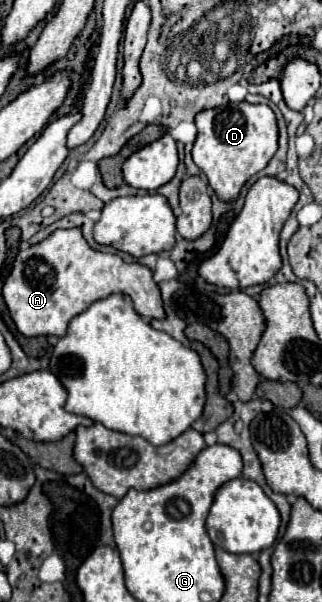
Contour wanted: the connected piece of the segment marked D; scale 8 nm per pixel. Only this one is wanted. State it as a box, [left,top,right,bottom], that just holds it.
[193,101,277,201]

